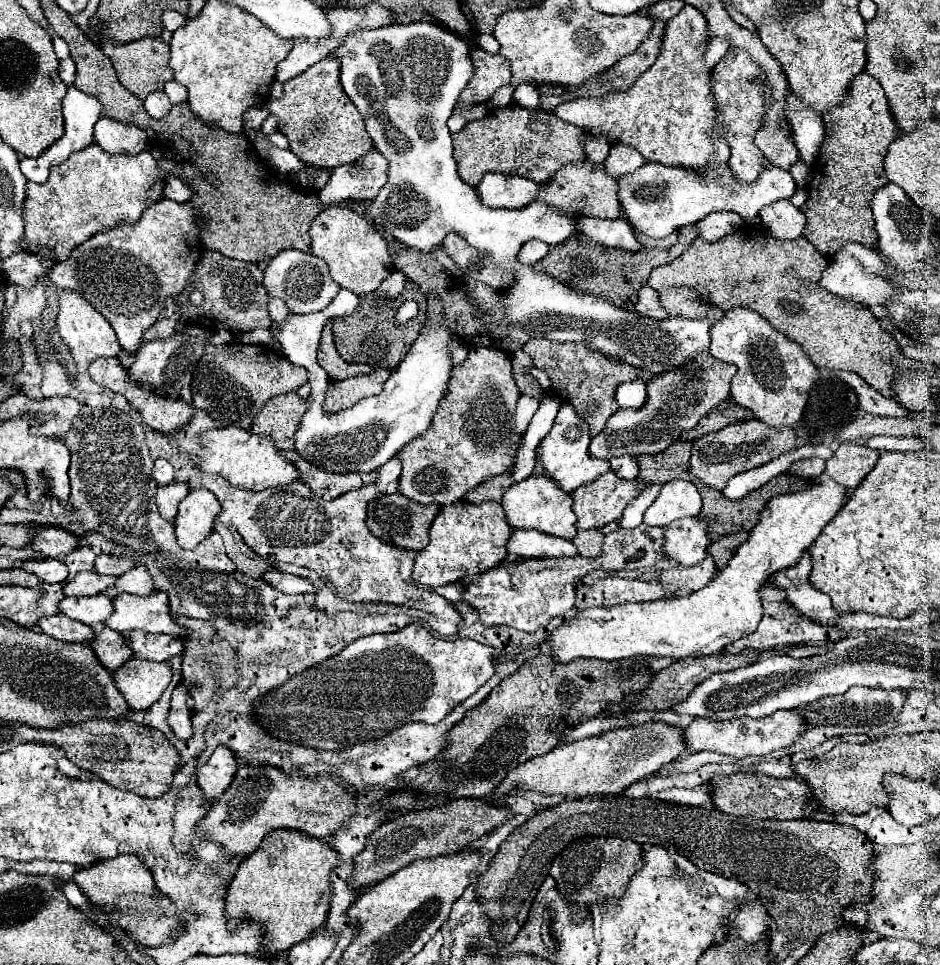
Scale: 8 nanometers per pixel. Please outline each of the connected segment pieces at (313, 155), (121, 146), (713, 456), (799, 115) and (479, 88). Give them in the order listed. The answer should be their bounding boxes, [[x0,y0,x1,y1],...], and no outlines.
[[268,55,372,169],[94,117,146,153],[690,419,796,491],[786,91,824,165],[460,47,510,105]]

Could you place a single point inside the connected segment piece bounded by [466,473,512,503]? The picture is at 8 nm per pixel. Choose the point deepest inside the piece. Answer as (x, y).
(492, 490)

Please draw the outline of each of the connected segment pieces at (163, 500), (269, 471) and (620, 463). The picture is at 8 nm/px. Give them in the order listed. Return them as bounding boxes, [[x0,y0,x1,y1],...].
[[156,481,190,519],[192,427,298,491],[610,457,638,479]]

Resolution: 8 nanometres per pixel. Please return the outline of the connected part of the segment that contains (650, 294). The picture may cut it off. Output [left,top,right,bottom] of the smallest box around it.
[634,283,668,319]

